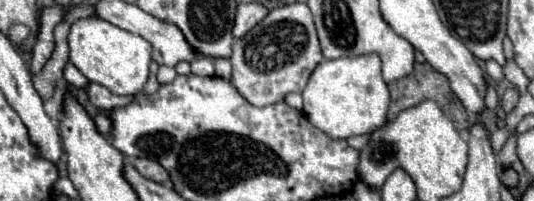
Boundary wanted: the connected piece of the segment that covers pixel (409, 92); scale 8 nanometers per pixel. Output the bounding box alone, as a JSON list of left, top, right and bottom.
[388,64,470,130]

